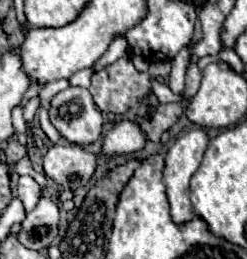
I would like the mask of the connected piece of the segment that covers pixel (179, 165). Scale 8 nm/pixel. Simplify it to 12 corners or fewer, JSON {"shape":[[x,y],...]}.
{"shape":[[191,129],[165,153],[163,183],[171,219],[195,217],[189,179],[209,137]]}

